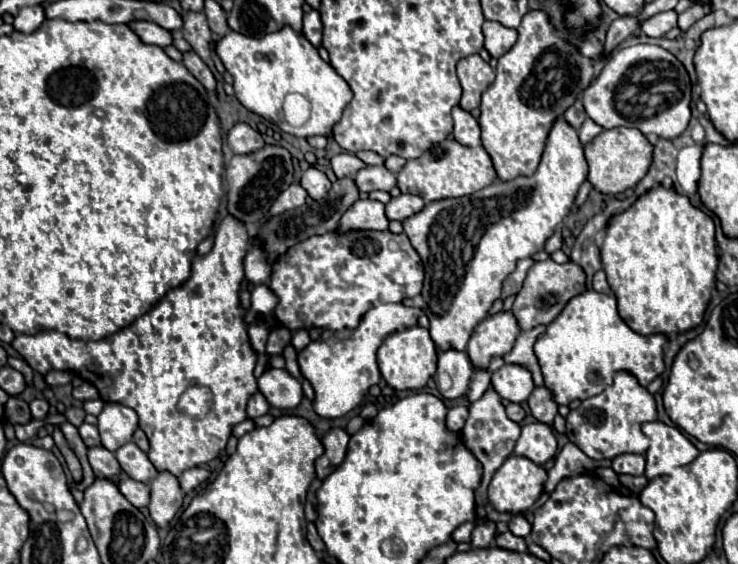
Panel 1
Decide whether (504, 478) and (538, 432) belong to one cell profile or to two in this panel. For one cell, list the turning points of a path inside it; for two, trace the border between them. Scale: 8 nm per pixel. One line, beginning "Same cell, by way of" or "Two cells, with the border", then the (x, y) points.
Two cells, with the border (514, 454), (521, 457), (526, 457), (527, 459), (531, 459), (533, 463), (537, 463), (537, 465), (544, 466)

